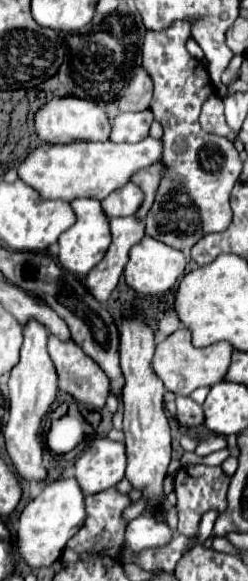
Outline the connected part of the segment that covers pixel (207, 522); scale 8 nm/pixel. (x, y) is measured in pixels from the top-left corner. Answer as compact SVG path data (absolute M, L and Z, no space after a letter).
M207 512L207 514L205 514L203 518L201 518L201 526L199 526L199 536L197 536L197 540L199 540L199 542L203 542L203 540L207 540L207 538L211 536L215 520L217 520L217 512Z

